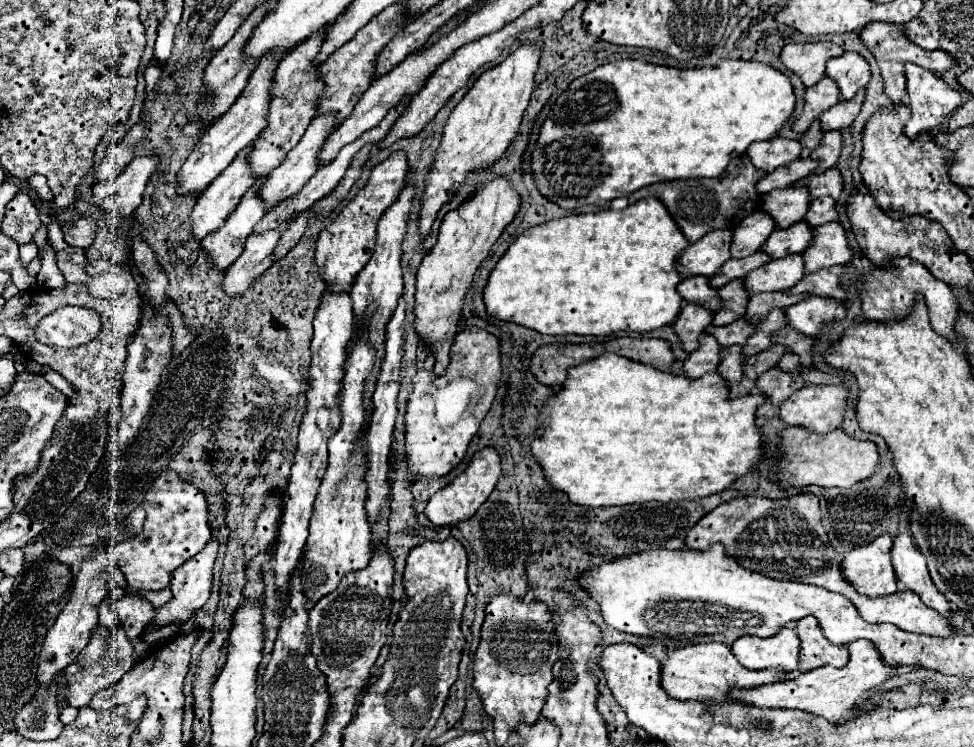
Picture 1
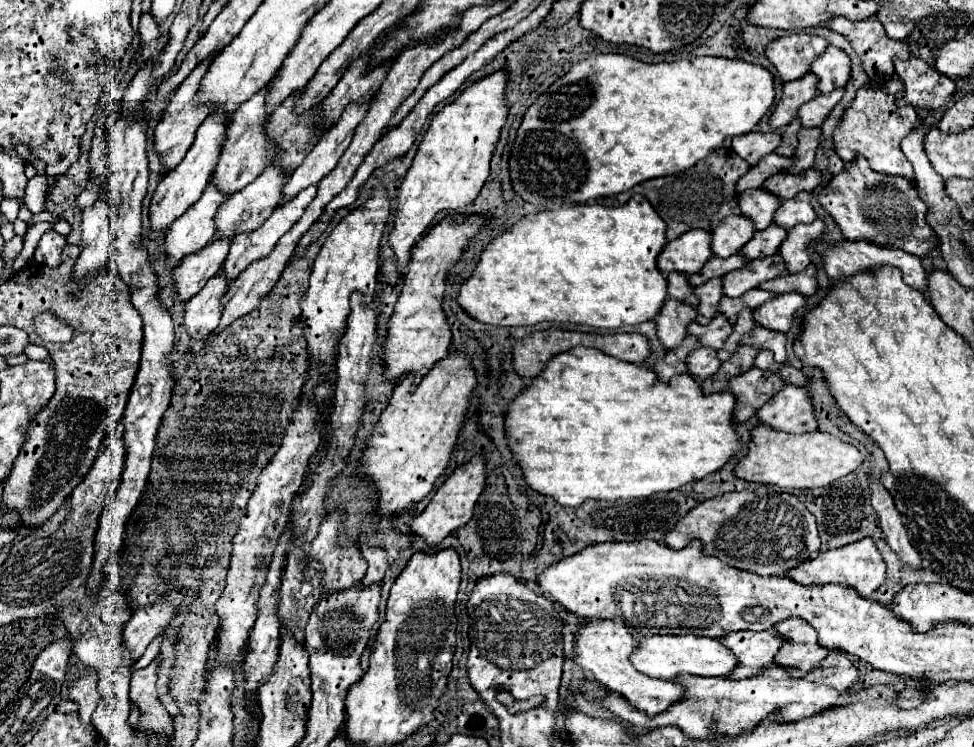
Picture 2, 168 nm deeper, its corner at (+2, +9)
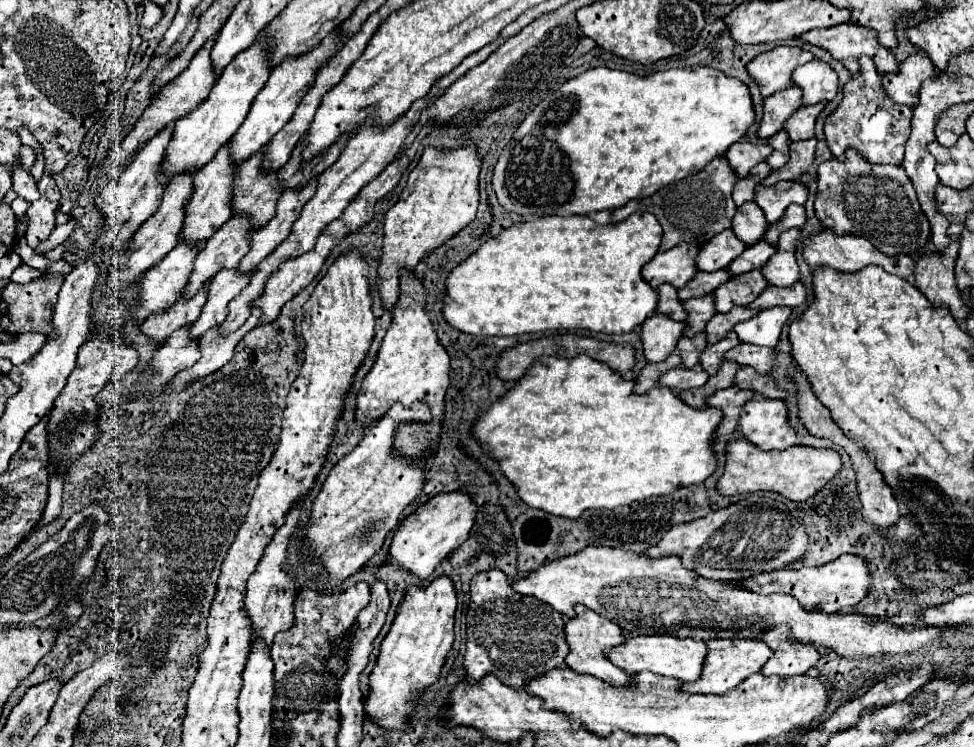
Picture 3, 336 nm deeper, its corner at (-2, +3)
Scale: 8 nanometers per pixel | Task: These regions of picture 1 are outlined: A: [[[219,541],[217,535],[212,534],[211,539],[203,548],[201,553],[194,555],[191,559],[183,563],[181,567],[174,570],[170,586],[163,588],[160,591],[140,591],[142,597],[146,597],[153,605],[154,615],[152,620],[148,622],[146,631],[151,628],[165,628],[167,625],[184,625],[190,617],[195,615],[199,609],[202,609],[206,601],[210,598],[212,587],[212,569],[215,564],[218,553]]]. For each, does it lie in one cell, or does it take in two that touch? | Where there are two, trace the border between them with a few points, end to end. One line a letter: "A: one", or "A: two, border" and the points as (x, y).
A: two, border (169, 586), (172, 596), (162, 606), (155, 608)

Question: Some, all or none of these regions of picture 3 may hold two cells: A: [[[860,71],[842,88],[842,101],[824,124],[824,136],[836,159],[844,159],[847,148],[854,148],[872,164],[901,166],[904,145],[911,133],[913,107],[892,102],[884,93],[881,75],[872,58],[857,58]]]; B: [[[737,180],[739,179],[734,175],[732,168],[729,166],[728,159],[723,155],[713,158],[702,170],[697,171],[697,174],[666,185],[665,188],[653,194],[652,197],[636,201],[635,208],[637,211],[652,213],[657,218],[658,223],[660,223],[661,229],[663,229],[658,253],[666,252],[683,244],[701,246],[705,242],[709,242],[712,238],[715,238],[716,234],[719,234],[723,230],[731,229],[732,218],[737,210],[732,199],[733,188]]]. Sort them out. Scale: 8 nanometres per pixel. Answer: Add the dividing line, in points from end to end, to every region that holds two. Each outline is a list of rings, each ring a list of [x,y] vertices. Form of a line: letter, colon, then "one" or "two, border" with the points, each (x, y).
A: one
B: one

